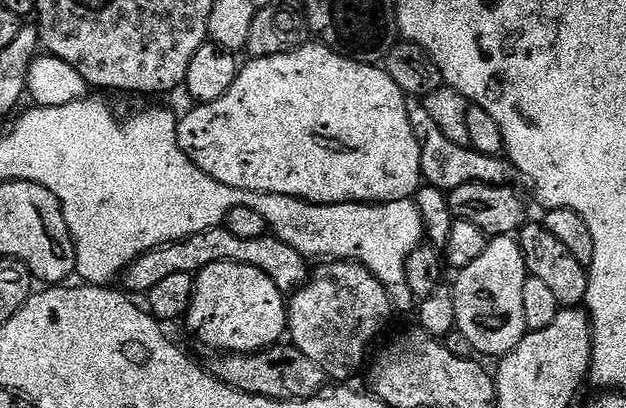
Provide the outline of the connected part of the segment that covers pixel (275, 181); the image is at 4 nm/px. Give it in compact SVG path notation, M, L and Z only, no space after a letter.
M308 42L302 48L293 50L289 54L273 54L269 58L251 58L246 61L239 69L237 78L233 82L233 86L229 86L229 90L225 94L221 94L221 98L217 98L208 104L195 104L192 107L192 112L187 112L184 116L178 117L179 129L177 130L177 138L181 150L193 161L195 165L205 174L209 174L209 178L213 178L217 182L221 182L230 188L237 190L245 190L246 192L268 192L274 196L292 196L298 200L307 200L310 204L388 204L389 202L397 202L398 200L409 200L414 197L415 193L421 187L423 180L423 167L421 166L421 150L419 149L419 138L417 135L416 125L411 123L409 114L407 113L409 107L409 100L405 93L397 86L397 82L393 82L393 78L389 78L389 74L382 67L373 64L358 64L355 60L350 60L344 56L337 55L326 44L318 42Z

